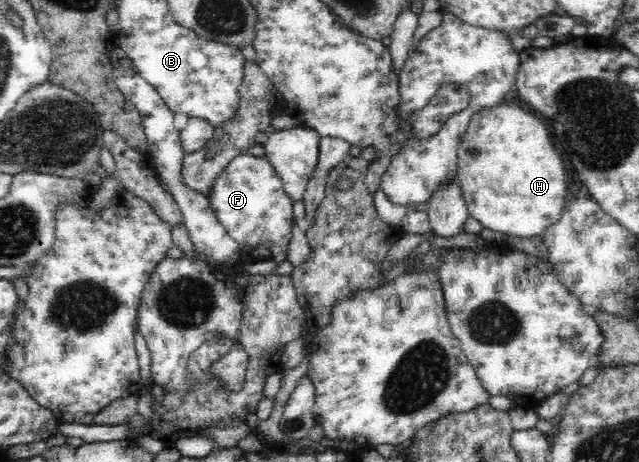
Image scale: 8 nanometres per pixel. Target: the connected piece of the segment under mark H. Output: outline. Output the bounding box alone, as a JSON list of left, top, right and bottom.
[457,104,567,237]

